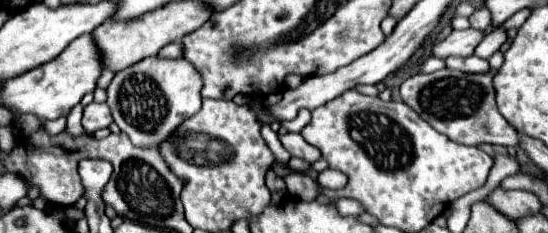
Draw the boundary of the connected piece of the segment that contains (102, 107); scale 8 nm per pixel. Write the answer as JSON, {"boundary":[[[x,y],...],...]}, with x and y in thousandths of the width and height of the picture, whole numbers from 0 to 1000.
{"boundary":[[[164,442],[153,459],[153,502],[150,502],[150,545],[157,571],[172,571],[186,545],[197,545],[204,528],[204,494],[193,442]]]}

